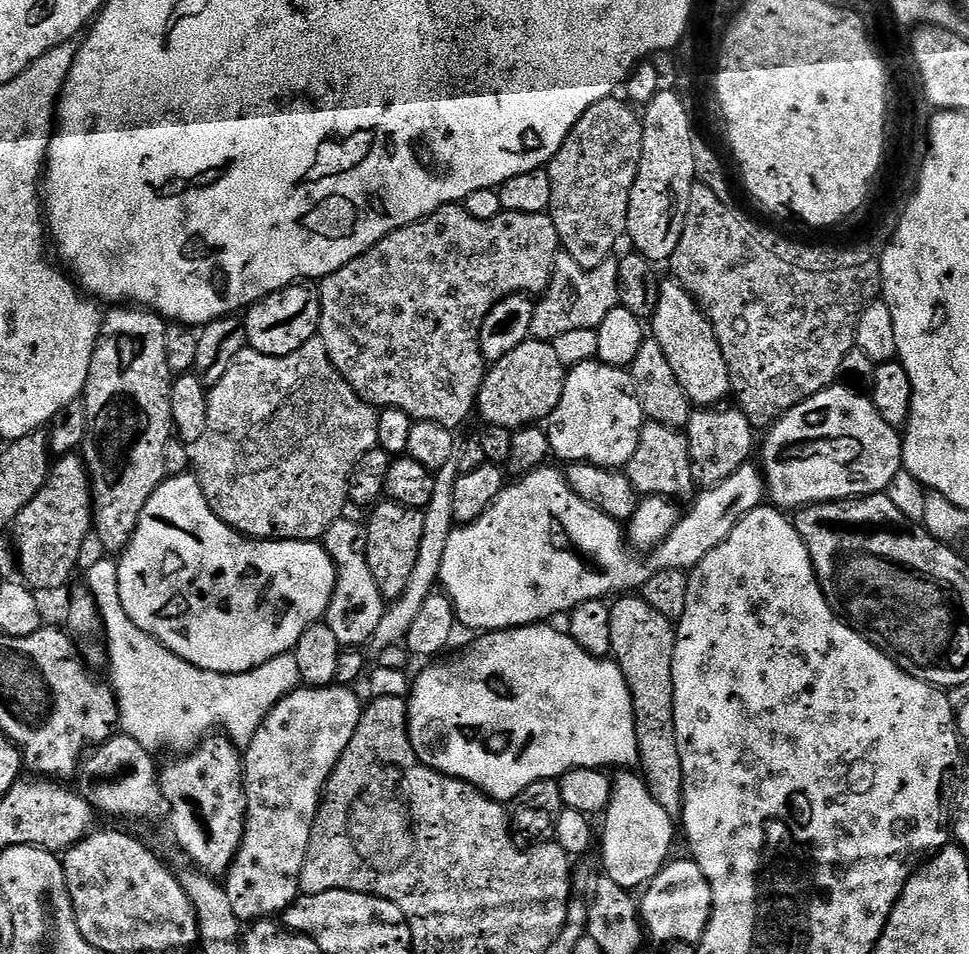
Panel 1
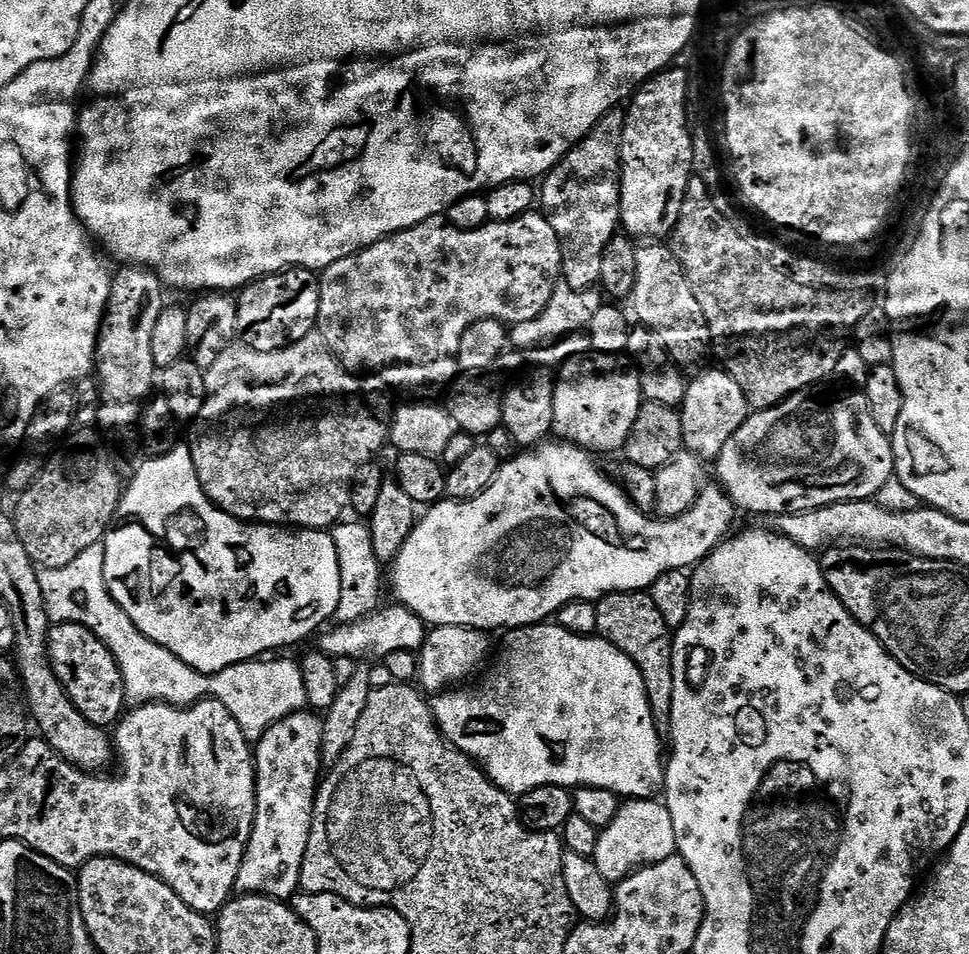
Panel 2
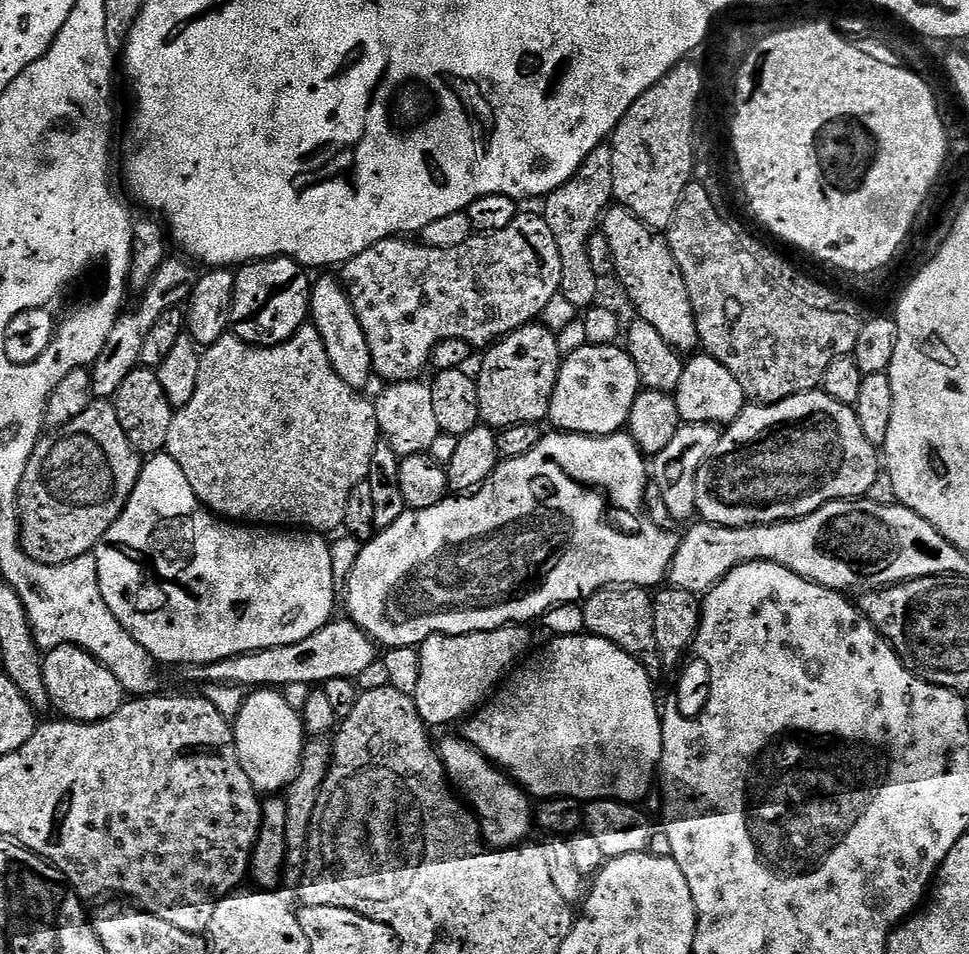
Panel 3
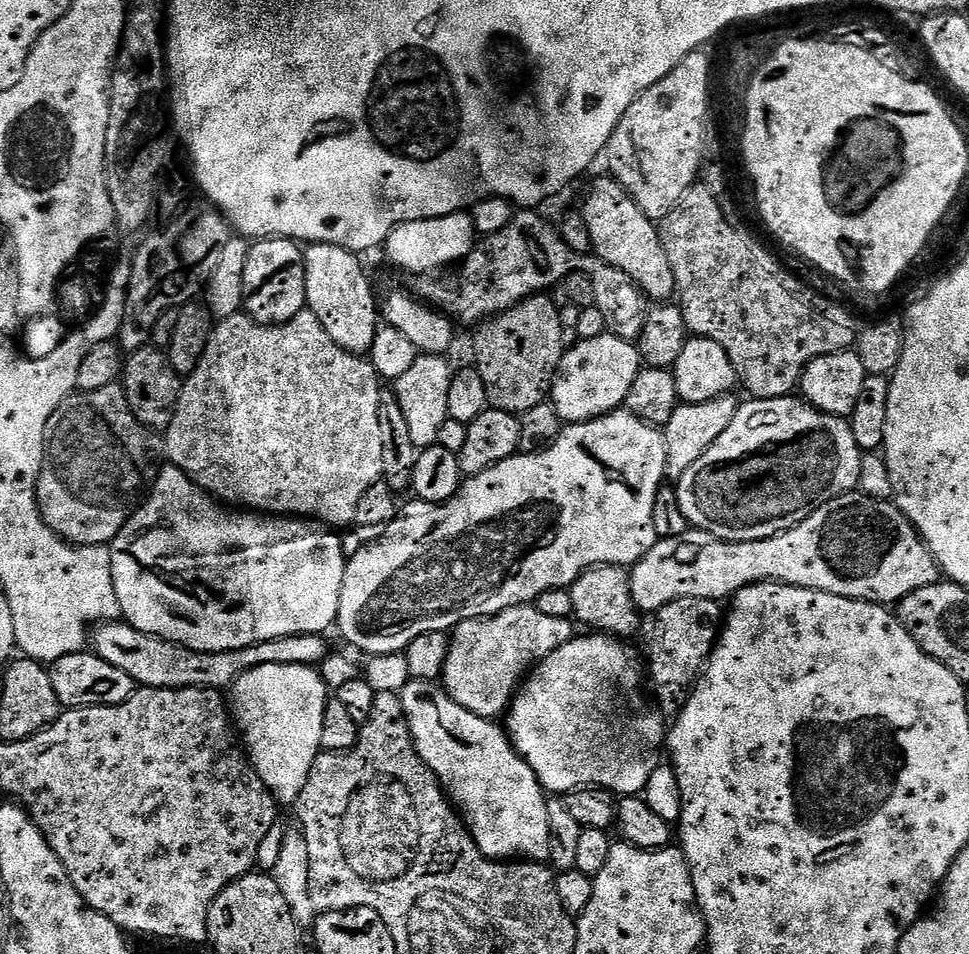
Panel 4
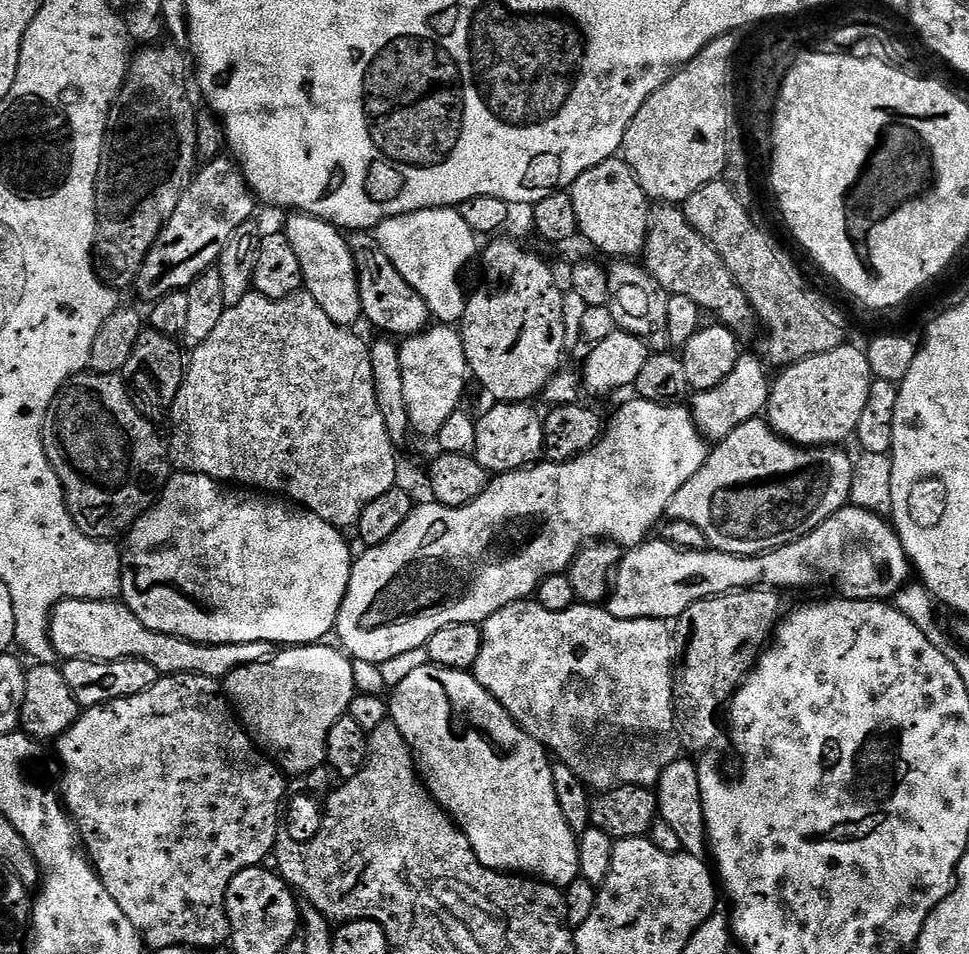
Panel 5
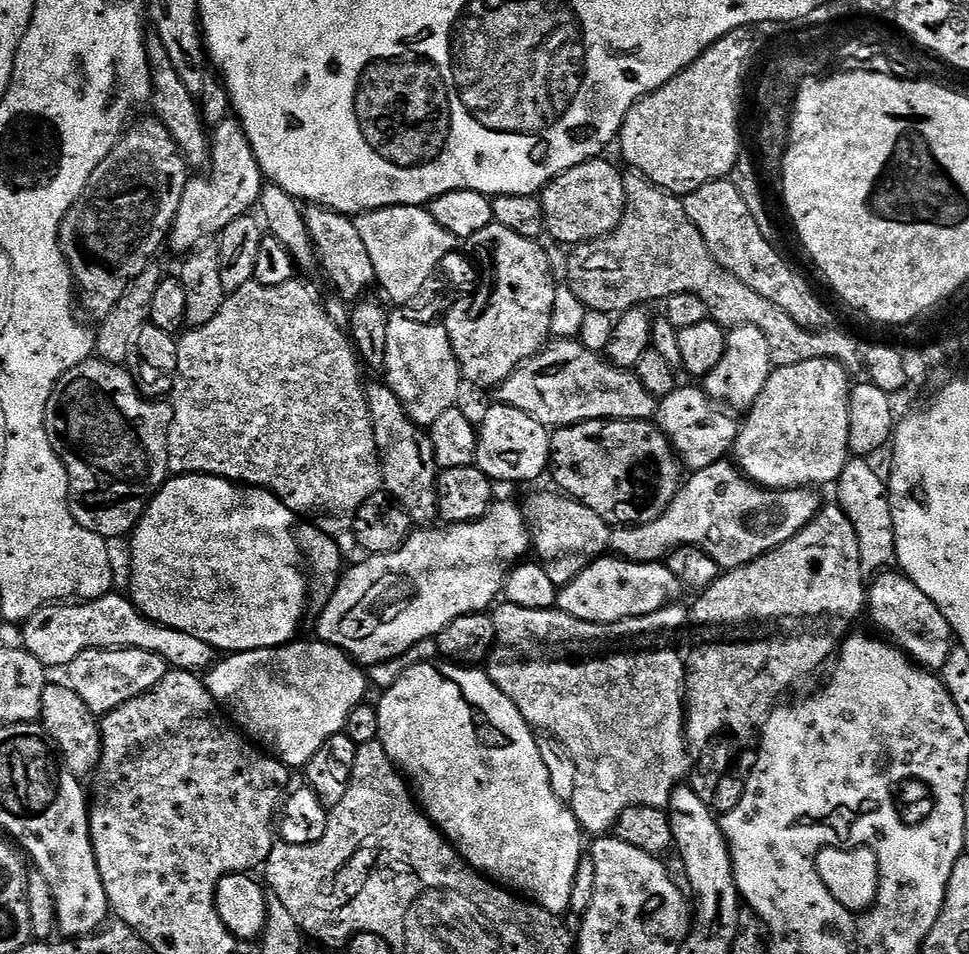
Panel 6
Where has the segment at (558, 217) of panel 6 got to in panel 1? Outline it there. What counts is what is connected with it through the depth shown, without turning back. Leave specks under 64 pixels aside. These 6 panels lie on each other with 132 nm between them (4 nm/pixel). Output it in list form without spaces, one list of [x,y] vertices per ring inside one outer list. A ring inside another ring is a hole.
[[[674,278],[661,283],[657,309],[650,319],[650,336],[658,342],[658,346],[662,346],[662,354],[666,354],[678,383],[682,390],[686,390],[693,405],[700,408],[720,406],[727,401],[724,399],[732,396],[730,370],[726,366],[722,346],[718,346],[714,326],[701,312],[696,299]]]

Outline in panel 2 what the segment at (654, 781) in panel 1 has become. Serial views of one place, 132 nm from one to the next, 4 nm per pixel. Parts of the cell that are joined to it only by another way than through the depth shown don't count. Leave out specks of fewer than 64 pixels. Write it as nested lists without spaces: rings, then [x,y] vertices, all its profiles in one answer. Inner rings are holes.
[[[647,591],[615,592],[595,601],[598,614],[596,632],[601,640],[610,642],[642,674],[642,682],[646,686],[646,698],[650,702],[652,717],[656,728],[662,734],[672,727],[672,703],[674,702],[674,670],[672,669],[673,629],[666,626],[662,614],[658,614],[658,606],[654,606],[654,598]]]

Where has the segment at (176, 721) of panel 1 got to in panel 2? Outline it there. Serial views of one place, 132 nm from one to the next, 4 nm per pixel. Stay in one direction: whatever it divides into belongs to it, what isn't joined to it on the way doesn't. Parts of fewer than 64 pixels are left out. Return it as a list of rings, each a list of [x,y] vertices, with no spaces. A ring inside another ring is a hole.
[[[103,543],[82,550],[82,554],[78,558],[74,558],[74,562],[70,562],[70,566],[43,569],[40,572],[40,585],[42,586],[44,605],[48,611],[48,619],[52,624],[86,626],[110,650],[110,654],[118,662],[120,673],[124,679],[125,697],[133,705],[163,702],[187,706],[196,704],[199,700],[217,700],[226,706],[226,710],[230,710],[230,714],[234,714],[238,726],[242,726],[244,736],[250,742],[259,740],[266,734],[266,730],[270,730],[270,726],[282,722],[282,718],[295,712],[303,712],[308,708],[306,685],[302,682],[302,670],[295,659],[292,661],[257,658],[235,664],[221,672],[199,672],[186,666],[186,662],[182,662],[182,658],[170,654],[170,650],[158,646],[158,642],[146,638],[146,634],[142,634],[138,630],[138,626],[134,626],[134,622],[130,622],[130,618],[122,610],[122,606],[118,606],[118,602],[114,602],[114,598],[106,586],[106,550]]]

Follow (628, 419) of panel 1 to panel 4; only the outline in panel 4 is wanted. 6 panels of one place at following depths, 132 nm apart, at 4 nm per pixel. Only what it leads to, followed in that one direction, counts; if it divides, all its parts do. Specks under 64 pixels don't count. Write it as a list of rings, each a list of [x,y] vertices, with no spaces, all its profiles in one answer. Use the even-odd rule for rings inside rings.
[[[605,334],[589,340],[577,339],[560,360],[556,378],[552,381],[550,402],[558,410],[561,421],[565,425],[596,420],[600,416],[617,411],[627,401],[630,388],[634,386],[634,380],[638,378],[641,367],[640,349],[631,340],[613,334]]]

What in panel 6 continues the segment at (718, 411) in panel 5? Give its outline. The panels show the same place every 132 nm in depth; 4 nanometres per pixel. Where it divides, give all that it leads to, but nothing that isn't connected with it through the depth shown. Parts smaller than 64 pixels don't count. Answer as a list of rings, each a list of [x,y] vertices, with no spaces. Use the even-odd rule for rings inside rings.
[[[738,326],[727,333],[722,358],[718,366],[707,369],[708,377],[702,381],[702,387],[711,400],[732,410],[747,410],[758,398],[758,394],[762,394],[762,386],[766,386],[772,371],[774,349],[770,346],[766,334],[762,334],[758,326]]]

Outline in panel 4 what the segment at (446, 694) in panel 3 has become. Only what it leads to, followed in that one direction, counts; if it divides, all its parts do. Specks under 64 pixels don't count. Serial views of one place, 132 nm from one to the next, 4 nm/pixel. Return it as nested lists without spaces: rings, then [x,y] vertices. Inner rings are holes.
[[[534,606],[507,608],[505,612],[496,616],[483,616],[481,620],[463,620],[450,632],[448,657],[444,659],[442,675],[444,691],[451,700],[458,702],[458,706],[474,714],[489,718],[503,717],[511,705],[512,697],[516,695],[528,673],[554,650],[573,639],[572,624],[571,619],[549,618]]]

